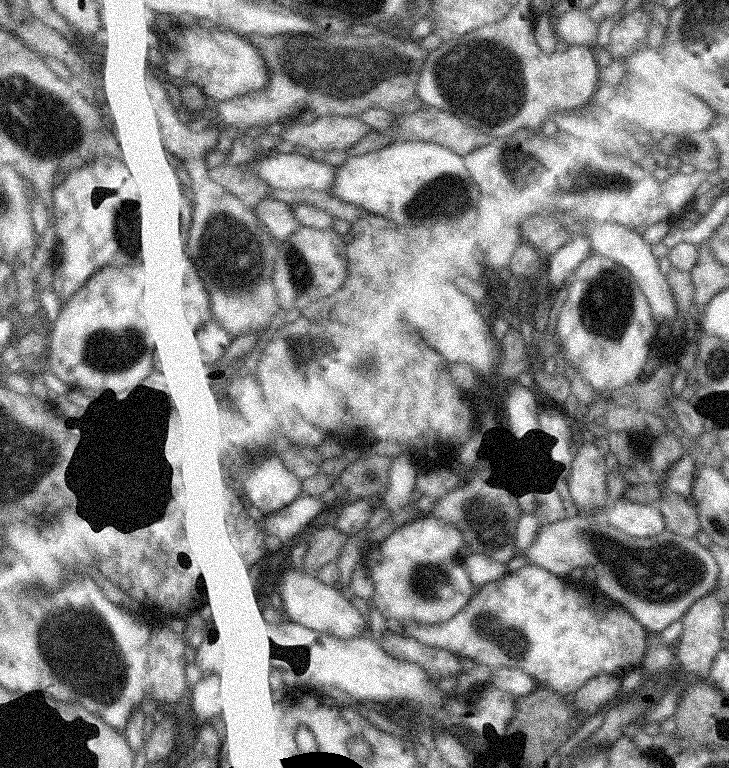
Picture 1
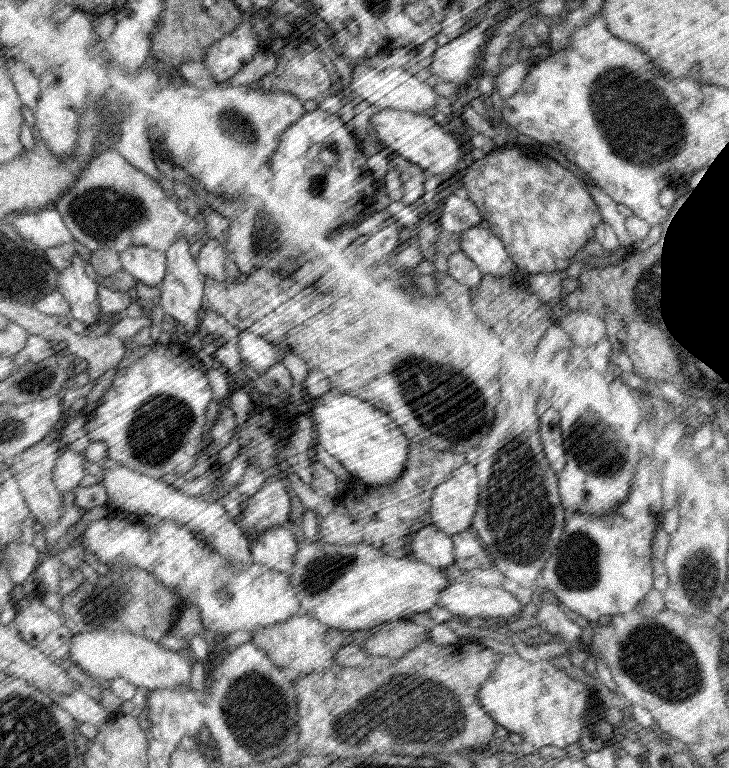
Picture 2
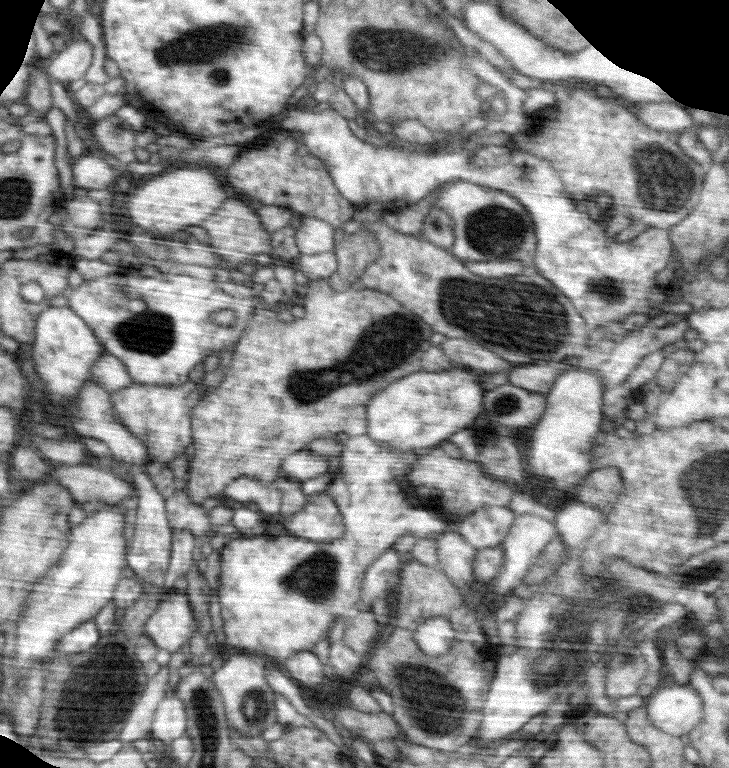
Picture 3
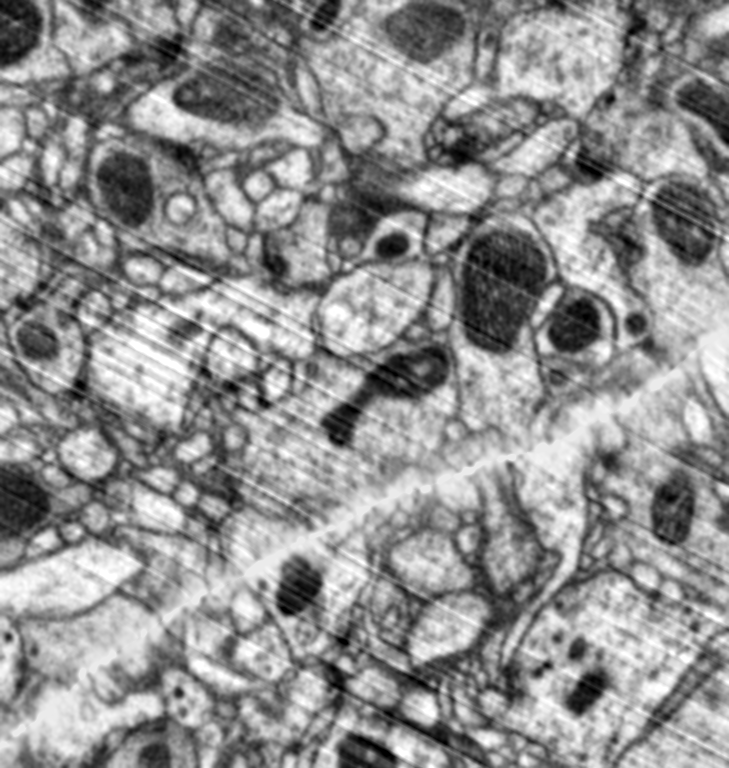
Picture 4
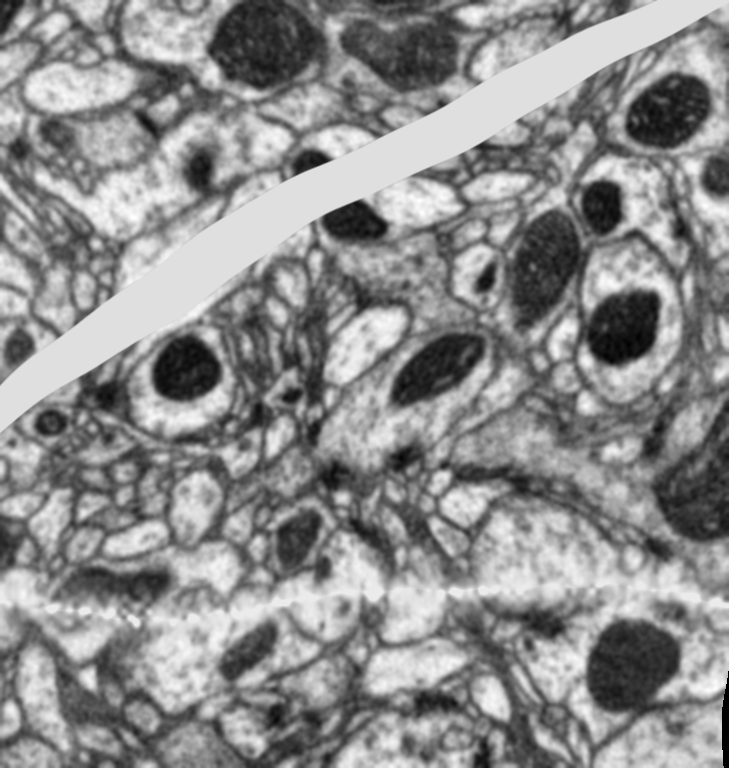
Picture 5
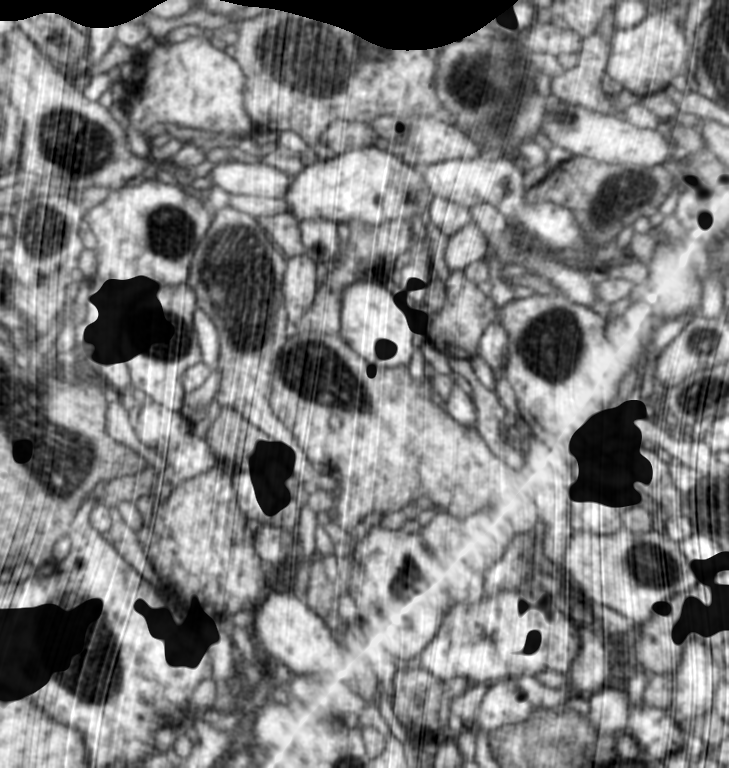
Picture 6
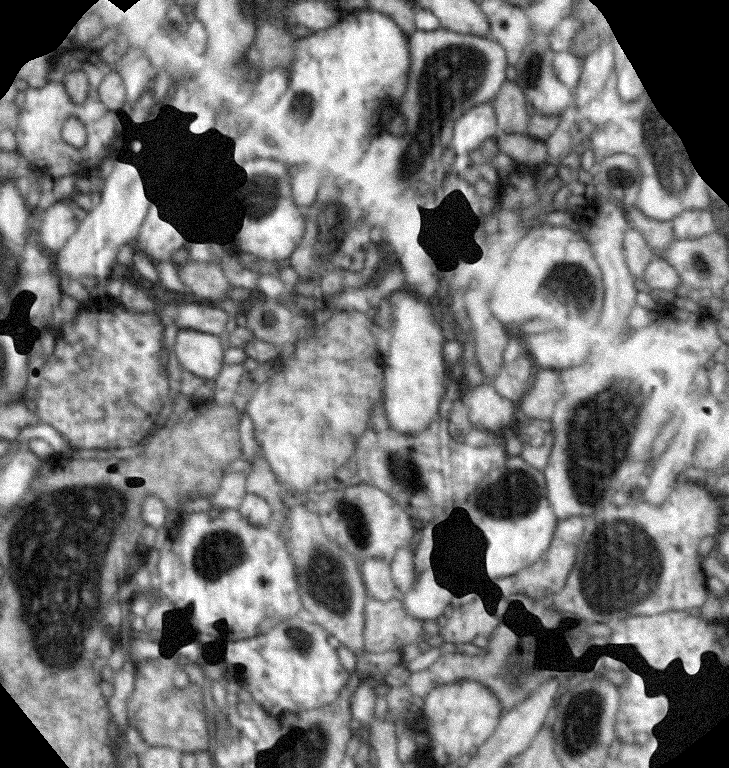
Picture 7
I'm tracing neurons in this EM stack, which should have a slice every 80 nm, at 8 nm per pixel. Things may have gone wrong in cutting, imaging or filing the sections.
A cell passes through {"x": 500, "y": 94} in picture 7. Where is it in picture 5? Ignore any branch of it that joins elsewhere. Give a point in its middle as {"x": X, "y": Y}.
{"x": 84, "y": 545}

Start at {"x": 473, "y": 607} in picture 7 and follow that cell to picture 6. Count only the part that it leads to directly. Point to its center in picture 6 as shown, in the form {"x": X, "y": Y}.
{"x": 345, "y": 136}

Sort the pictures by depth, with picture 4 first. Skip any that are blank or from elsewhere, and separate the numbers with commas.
4, 3, 6, 2, 5, 1, 7

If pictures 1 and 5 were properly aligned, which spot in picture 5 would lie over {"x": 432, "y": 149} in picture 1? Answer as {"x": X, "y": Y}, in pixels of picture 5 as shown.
{"x": 327, "y": 125}

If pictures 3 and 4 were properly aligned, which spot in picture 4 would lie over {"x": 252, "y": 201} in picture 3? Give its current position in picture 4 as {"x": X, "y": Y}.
{"x": 469, "y": 566}

